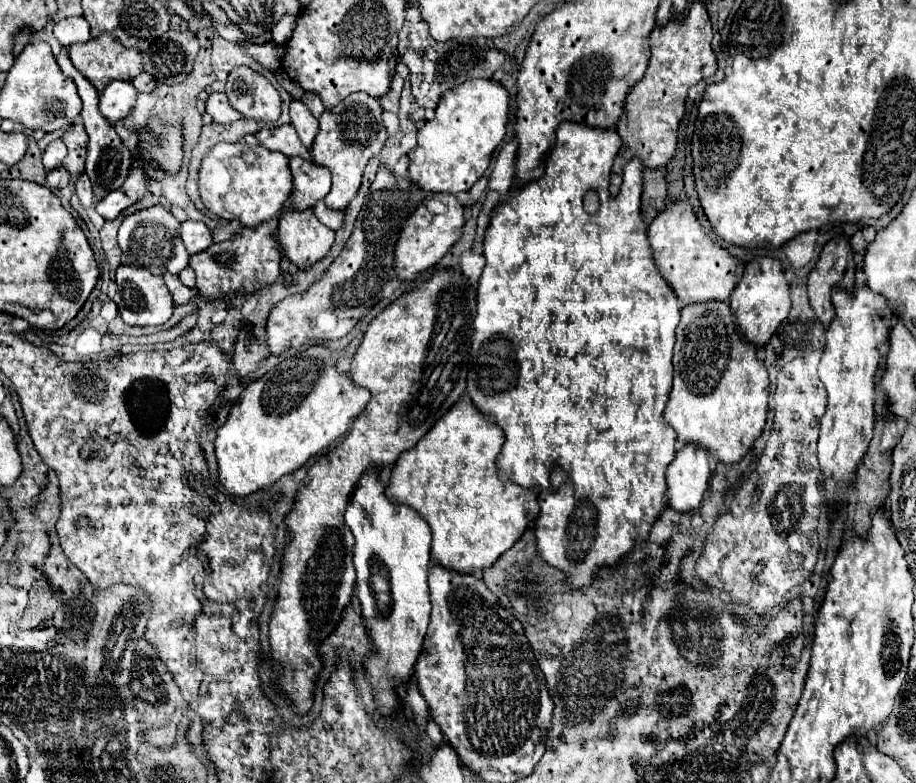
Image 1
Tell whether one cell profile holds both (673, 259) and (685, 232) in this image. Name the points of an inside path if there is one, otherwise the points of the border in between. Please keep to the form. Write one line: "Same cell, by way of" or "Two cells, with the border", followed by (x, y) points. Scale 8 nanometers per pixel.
Same cell, by way of (684, 247)

